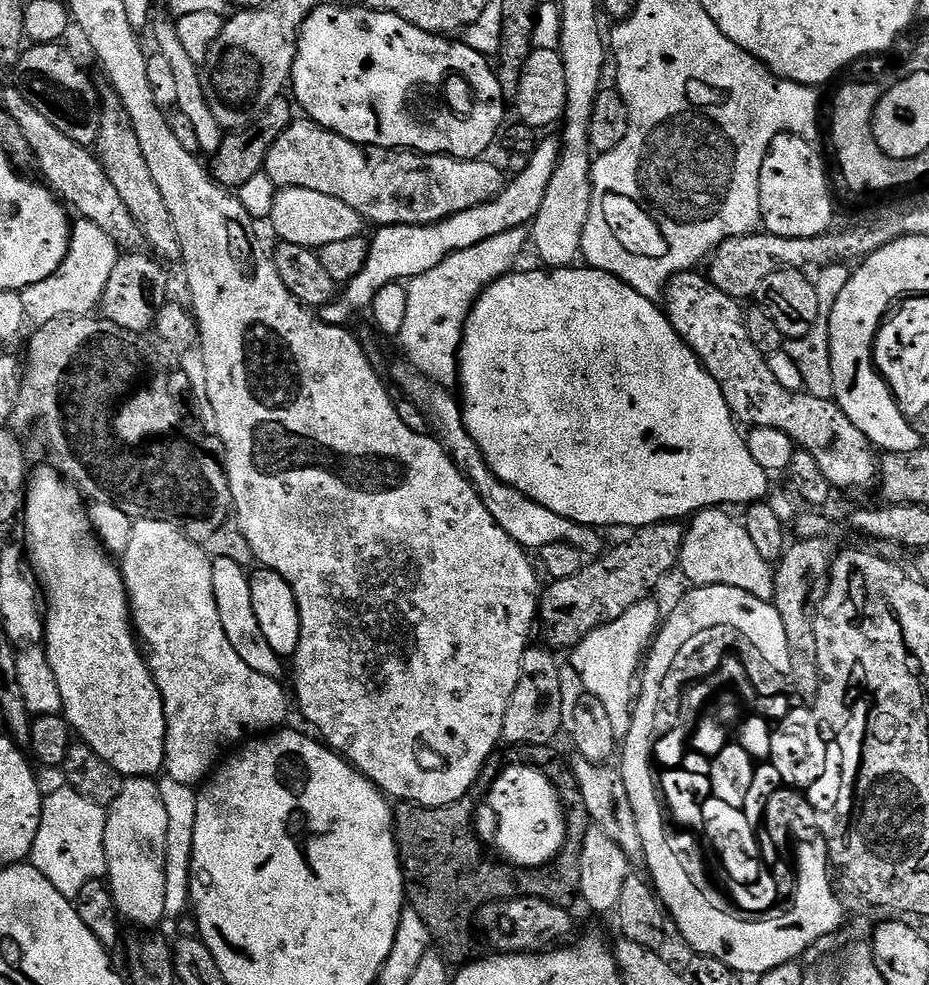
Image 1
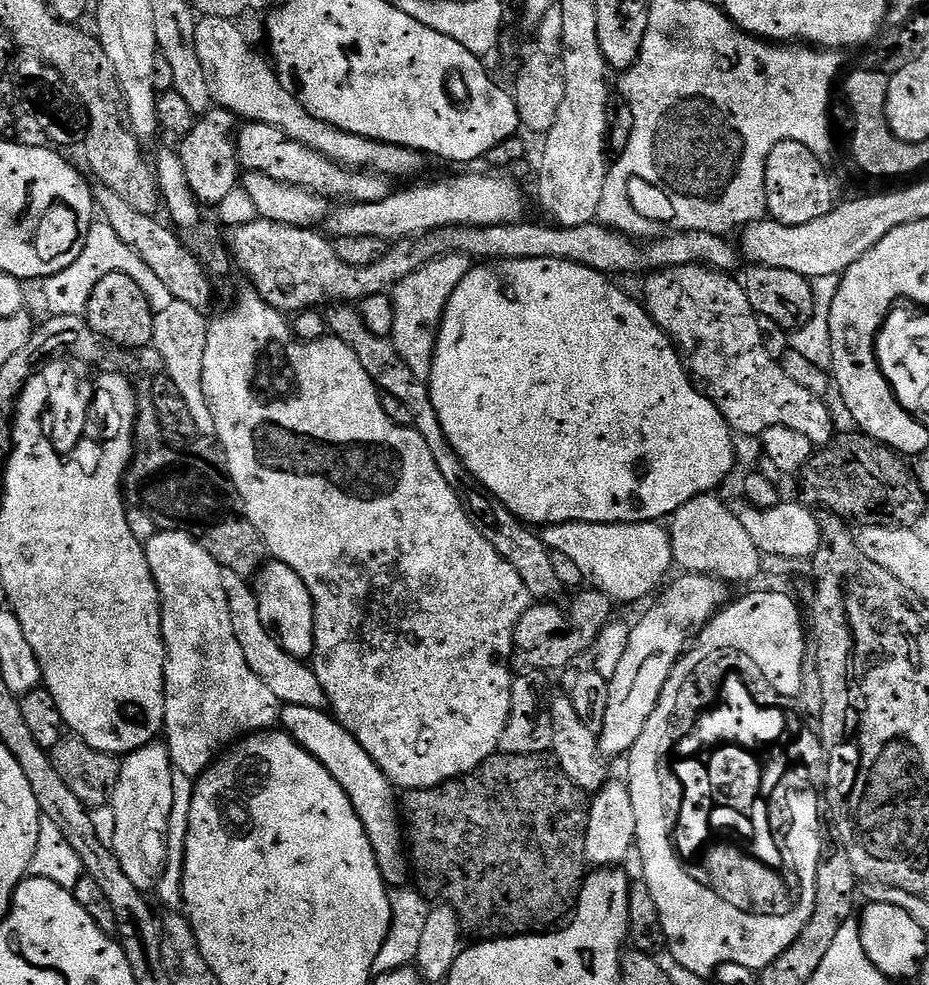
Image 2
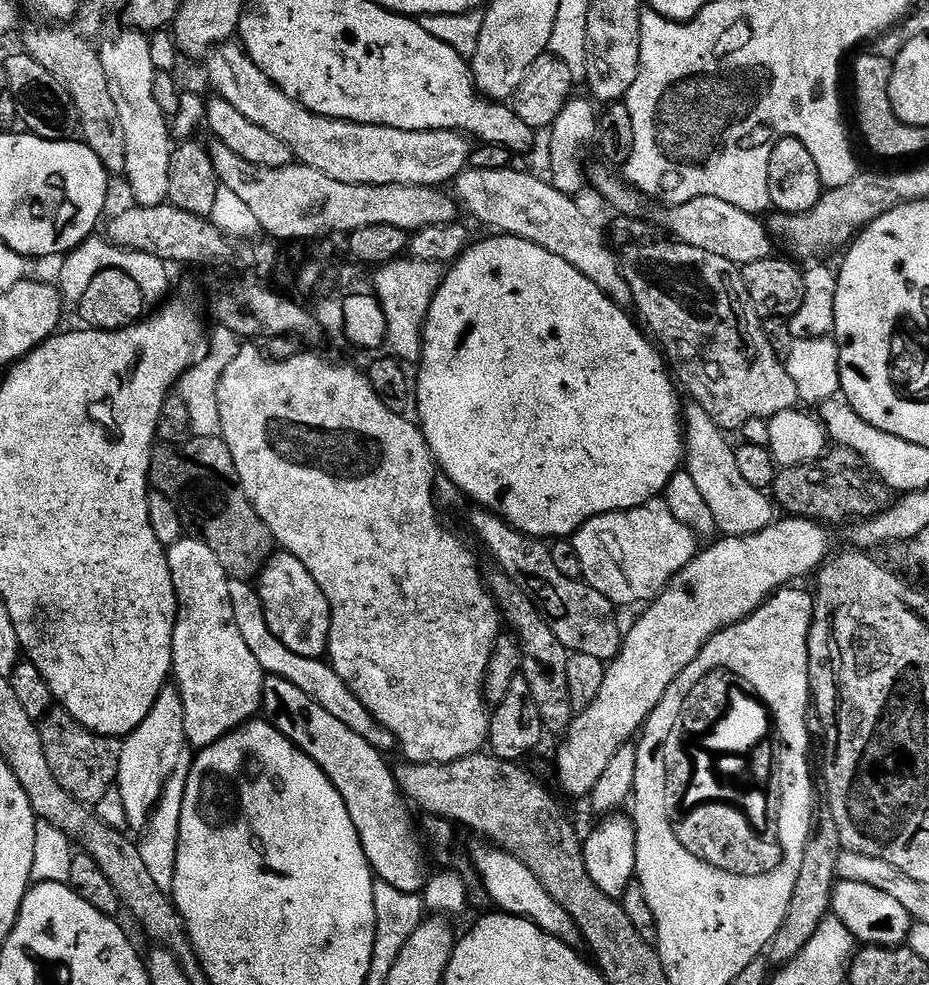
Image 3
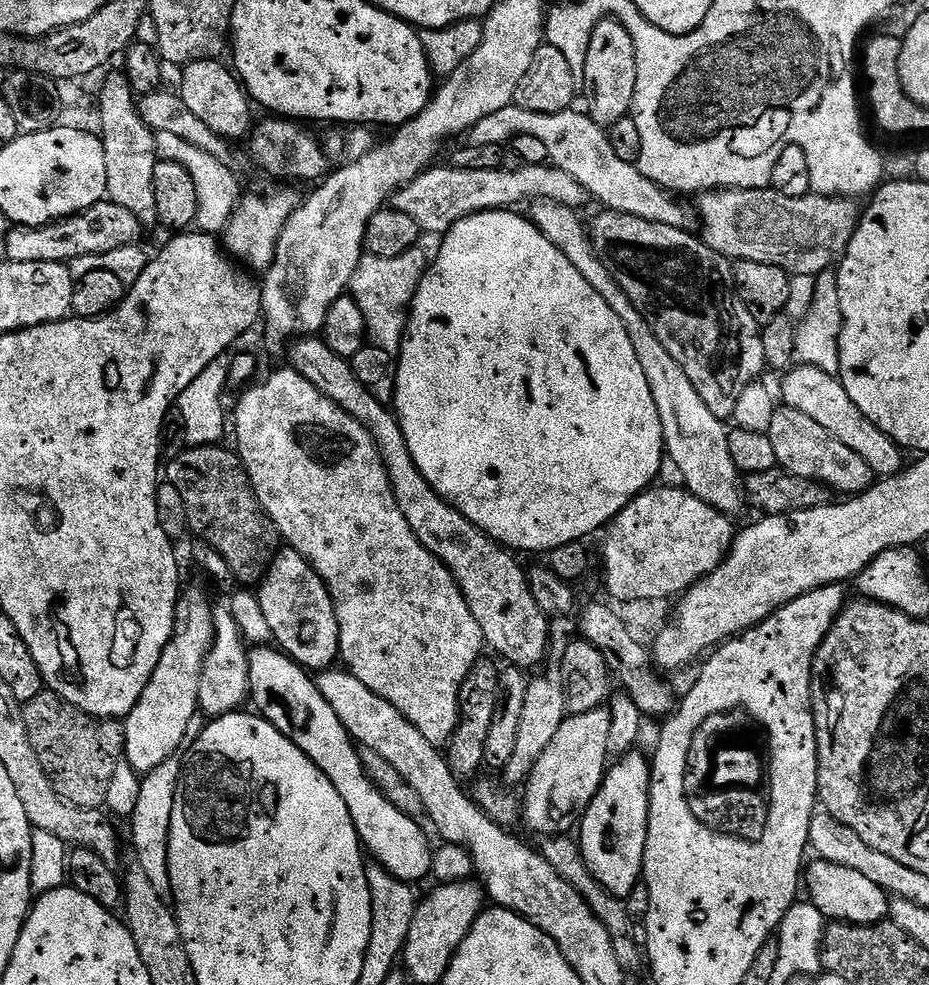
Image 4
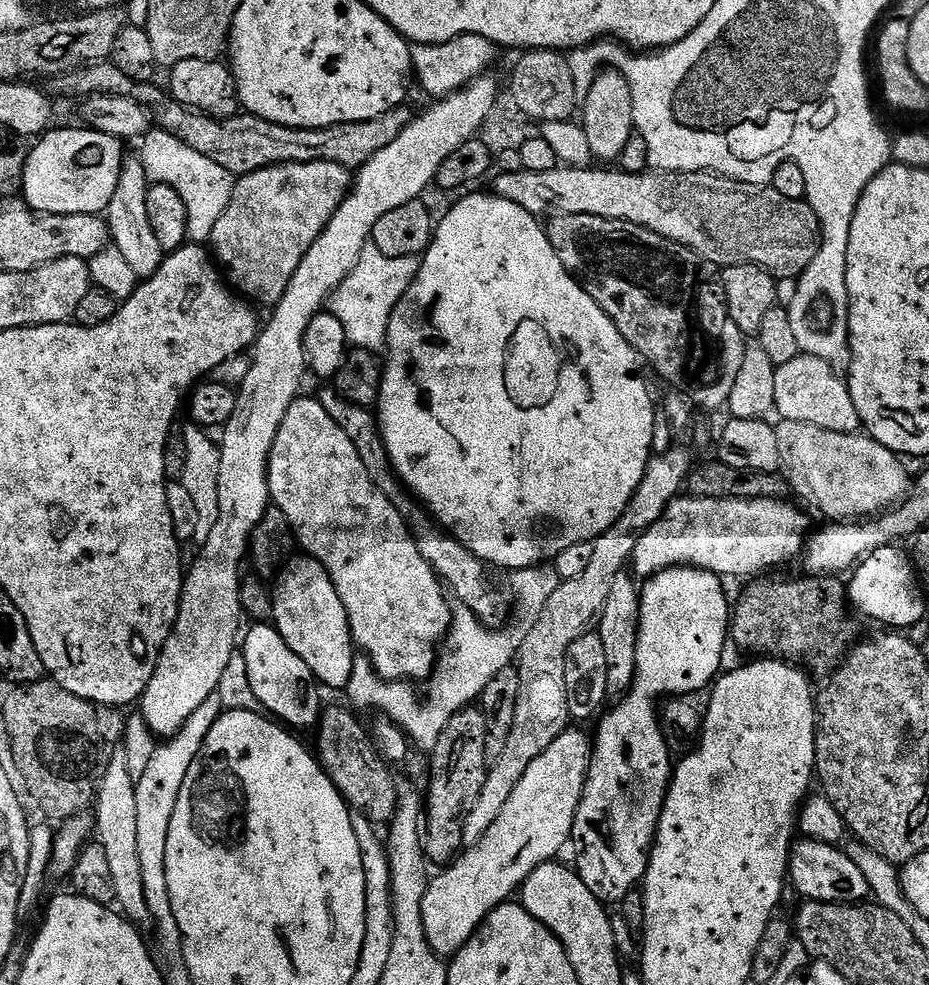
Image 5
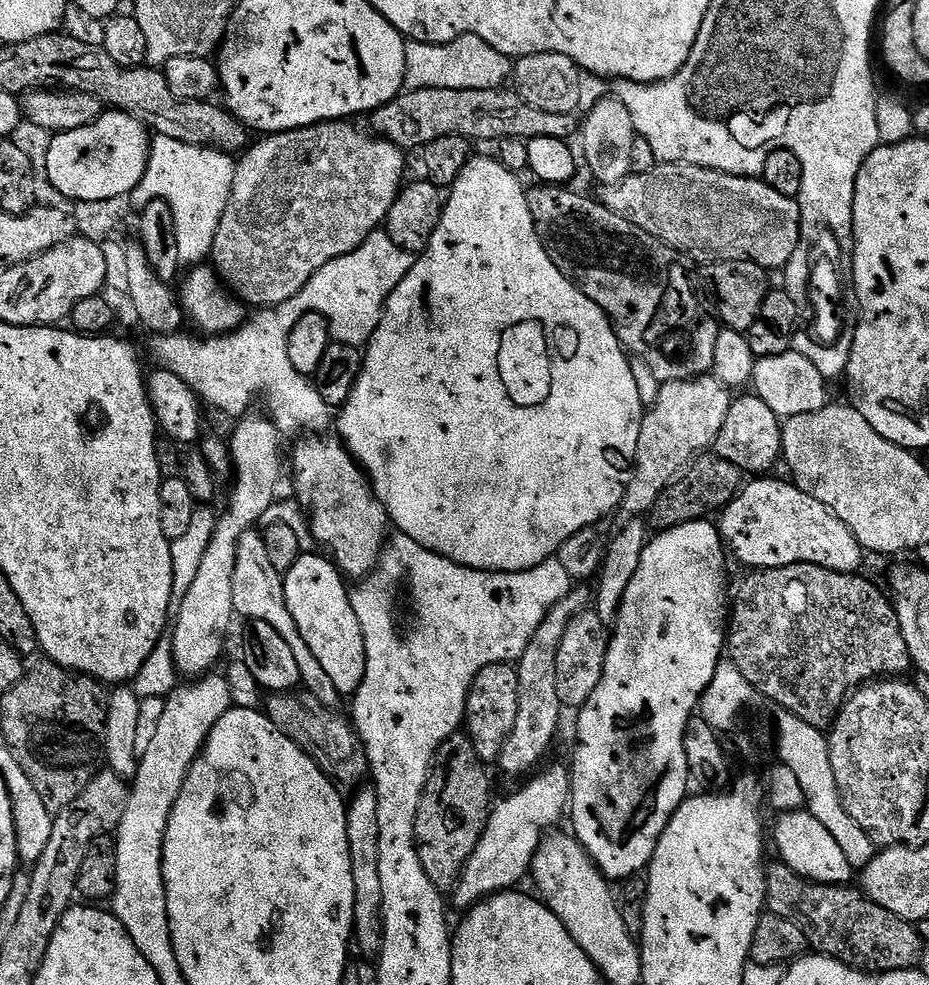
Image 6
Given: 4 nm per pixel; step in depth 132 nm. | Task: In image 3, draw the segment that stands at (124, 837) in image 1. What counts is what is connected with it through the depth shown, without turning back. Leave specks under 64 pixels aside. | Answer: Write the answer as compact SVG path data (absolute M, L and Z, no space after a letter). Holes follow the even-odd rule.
M165 686L158 694L150 714L146 714L140 725L126 737L120 750L115 787L119 788L122 794L122 806L126 809L128 828L131 831L140 834L147 829L162 790L170 774L174 774L174 766L178 766L180 757L185 755L185 752L182 698L175 686Z

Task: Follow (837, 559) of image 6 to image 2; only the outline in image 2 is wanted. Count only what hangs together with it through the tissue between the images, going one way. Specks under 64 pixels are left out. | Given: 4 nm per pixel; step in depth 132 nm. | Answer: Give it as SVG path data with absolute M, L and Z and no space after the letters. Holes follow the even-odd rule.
M651 520L637 524L591 524L590 522L550 524L543 529L542 539L548 550L561 552L566 554L566 558L572 559L574 566L582 570L584 581L593 589L604 592L613 602L621 600L624 604L632 604L643 596L651 597L665 583L664 575L674 568L669 529L663 523Z

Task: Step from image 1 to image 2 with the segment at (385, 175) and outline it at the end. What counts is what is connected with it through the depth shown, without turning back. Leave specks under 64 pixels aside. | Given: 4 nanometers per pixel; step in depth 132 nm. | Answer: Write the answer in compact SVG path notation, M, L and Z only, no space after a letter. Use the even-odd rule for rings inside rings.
M248 122L235 133L235 137L236 157L239 158L244 172L266 174L278 182L309 188L311 192L325 198L342 196L341 199L357 204L378 202L390 195L389 177L381 176L378 172L353 170L345 168L343 164L336 164L318 150L290 138L282 130L278 130L278 126Z

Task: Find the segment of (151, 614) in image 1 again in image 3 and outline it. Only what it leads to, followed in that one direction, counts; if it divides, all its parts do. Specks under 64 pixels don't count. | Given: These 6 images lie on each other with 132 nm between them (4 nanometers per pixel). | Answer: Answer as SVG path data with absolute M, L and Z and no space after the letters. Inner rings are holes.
M183 538L168 548L170 574L176 591L176 625L172 639L172 676L182 698L184 739L199 750L218 742L228 732L247 724L261 711L264 702L264 677L258 658L250 654L250 646L242 639L242 630L232 620L230 578L222 570L222 562L214 558L214 550L195 538Z

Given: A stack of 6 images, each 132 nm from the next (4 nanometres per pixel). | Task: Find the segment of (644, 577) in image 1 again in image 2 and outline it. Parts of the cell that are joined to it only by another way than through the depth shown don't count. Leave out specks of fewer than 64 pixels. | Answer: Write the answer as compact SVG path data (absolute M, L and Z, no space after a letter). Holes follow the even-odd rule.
M593 588L581 589L569 604L536 602L529 606L512 631L510 664L516 670L549 670L564 668L586 650L591 651L603 628L612 616L613 601L604 592Z

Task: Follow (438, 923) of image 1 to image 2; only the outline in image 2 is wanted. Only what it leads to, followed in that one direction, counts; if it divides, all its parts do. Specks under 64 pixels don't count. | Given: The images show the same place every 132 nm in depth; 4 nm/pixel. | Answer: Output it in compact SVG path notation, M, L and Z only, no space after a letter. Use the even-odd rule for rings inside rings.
M497 750L487 756L475 772L468 772L458 780L450 780L447 784L441 784L439 788L409 788L399 793L398 811L406 841L406 855L410 865L411 879L425 897L441 896L439 899L449 904L458 914L461 929L467 935L469 932L470 935L476 936L472 938L503 938L543 933L559 925L575 909L576 902L582 895L586 875L584 831L588 821L589 803L590 800L586 793L577 784L570 782L570 778L566 778L555 756L544 752L510 754ZM488 848L497 848L498 851L505 852L505 856L488 856Z

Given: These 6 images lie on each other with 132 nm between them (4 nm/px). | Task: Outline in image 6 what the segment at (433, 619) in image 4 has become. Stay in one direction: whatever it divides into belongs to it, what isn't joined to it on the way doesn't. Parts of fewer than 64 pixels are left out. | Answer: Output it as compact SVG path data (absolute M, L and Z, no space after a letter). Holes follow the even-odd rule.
M312 434L307 438L300 438L295 441L296 449L292 452L292 480L296 483L296 492L294 492L295 499L299 500L301 505L306 509L307 515L310 517L310 536L314 541L317 540L320 544L325 544L327 555L331 557L337 568L345 577L351 578L363 578L368 575L369 572L375 568L376 563L380 560L380 554L386 547L386 541L390 535L390 521L386 510L382 506L382 502L376 497L376 491L372 488L372 481L368 479L363 468L356 463L352 458L352 453L344 447L343 443L339 439L333 438L333 440L324 440L328 438L321 438L319 435Z

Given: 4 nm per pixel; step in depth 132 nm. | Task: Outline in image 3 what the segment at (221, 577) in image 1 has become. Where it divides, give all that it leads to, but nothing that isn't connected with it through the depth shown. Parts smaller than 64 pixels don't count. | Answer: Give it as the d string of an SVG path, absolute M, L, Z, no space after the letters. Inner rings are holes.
M232 580L230 598L232 599L232 620L238 626L238 630L242 630L242 639L246 641L246 646L250 646L250 654L254 654L254 658L258 658L258 666L262 666L265 674L286 678L286 682L294 682L294 686L298 686L298 690L302 690L302 694L314 698L314 702L318 702L318 706L322 706L322 710L334 714L334 718L338 718L338 722L342 722L342 726L350 726L350 730L354 730L354 734L366 738L366 742L370 742L370 746L380 749L381 753L388 754L391 748L393 751L397 747L396 738L372 717L366 710L366 706L362 706L362 702L358 702L356 695L348 689L346 682L342 682L342 678L338 678L338 674L333 670L331 664L323 659L302 658L298 654L286 650L286 646L282 646L280 639L268 629L260 593L251 583Z

